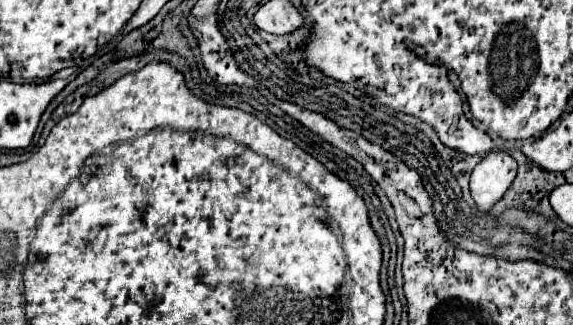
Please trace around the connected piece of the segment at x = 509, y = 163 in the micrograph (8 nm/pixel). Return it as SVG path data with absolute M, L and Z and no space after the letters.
M507 151L487 153L473 171L473 199L481 211L489 211L509 189L517 175L517 161Z

